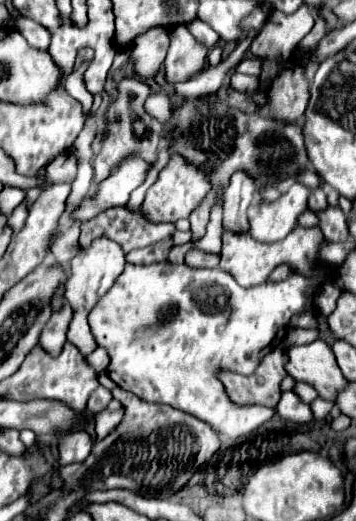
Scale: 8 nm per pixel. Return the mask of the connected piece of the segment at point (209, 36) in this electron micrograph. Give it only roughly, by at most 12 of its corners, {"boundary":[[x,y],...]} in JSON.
{"boundary":[[196,19],[188,25],[202,45],[214,49],[220,41],[208,23]]}

